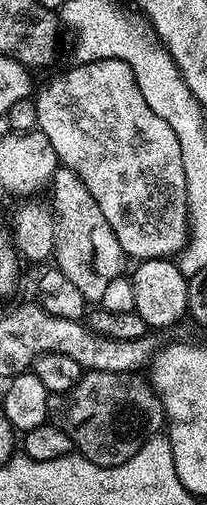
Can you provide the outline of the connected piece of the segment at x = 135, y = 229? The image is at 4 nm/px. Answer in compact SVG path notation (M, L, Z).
M101 58L95 62L74 64L71 70L56 75L39 94L38 92L39 90L34 98L36 116L38 117L37 129L48 136L59 163L72 167L88 184L92 198L96 200L96 204L100 204L100 212L104 212L108 224L112 224L112 232L116 232L116 240L120 240L123 255L130 257L131 254L134 260L141 260L143 258L170 258L181 254L188 245L190 220L186 201L184 160L180 160L180 140L176 140L176 132L172 132L172 128L168 128L168 123L160 120L160 116L156 116L156 112L152 112L152 108L148 108L148 100L144 100L144 92L140 92L140 88L136 84L136 76L132 76L132 68L128 68L128 64L124 64L124 60L115 58Z

